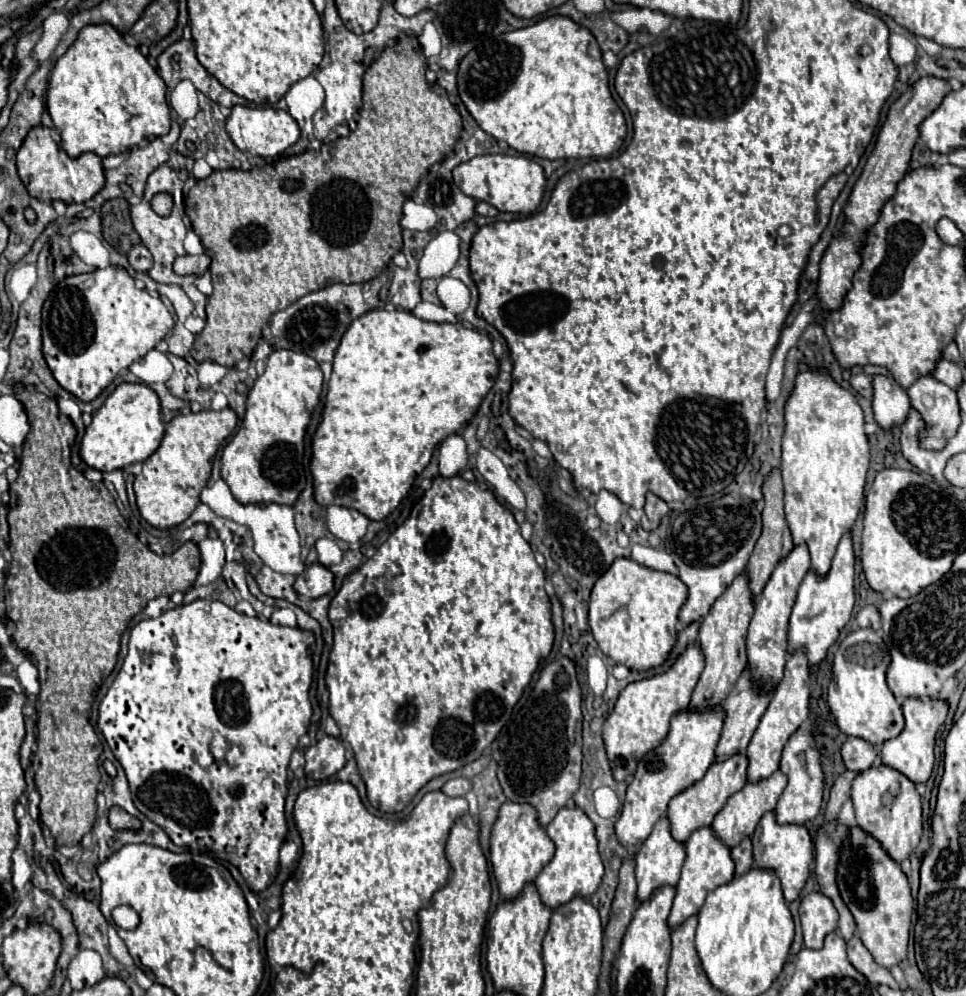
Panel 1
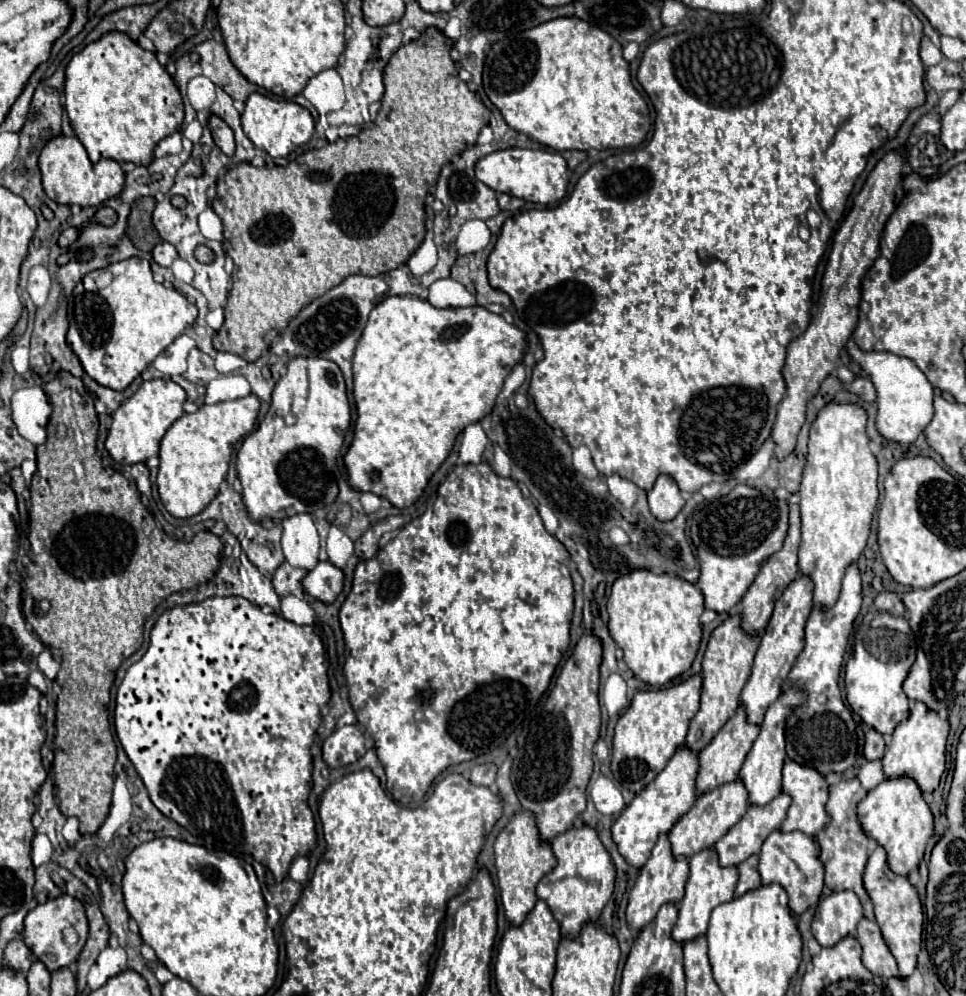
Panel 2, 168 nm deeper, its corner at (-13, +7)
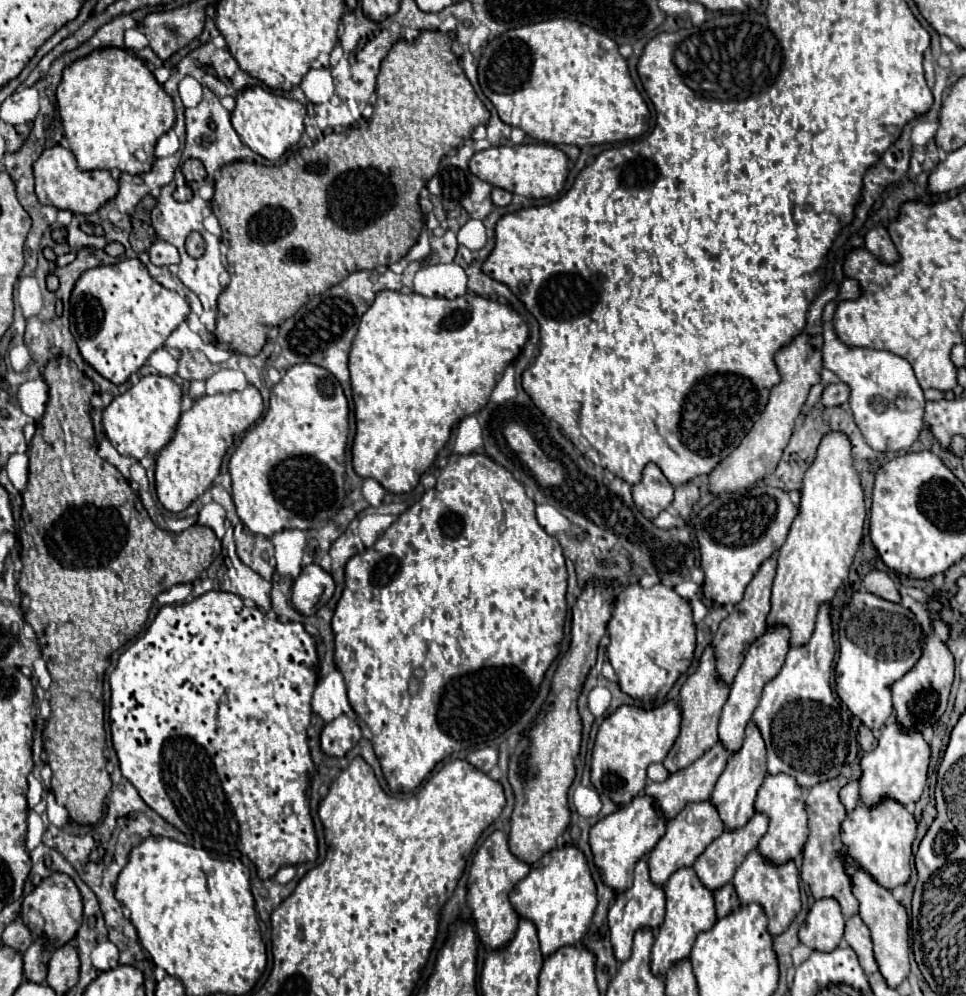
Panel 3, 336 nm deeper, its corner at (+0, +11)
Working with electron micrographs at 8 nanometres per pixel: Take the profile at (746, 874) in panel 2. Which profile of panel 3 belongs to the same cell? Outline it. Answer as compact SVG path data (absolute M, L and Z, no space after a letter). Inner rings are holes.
M726 883L720 889L716 889L714 891L714 899L716 899L716 915L718 917L728 915L730 911L734 911L740 905L738 895L736 895L736 889L734 889L732 883Z

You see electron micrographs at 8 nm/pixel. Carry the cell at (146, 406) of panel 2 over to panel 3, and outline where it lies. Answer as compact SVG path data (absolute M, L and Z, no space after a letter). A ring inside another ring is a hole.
M146 375L126 393L112 399L112 403L104 409L104 431L112 447L124 455L142 459L146 455L156 455L174 435L176 423L180 417L180 401L182 389L176 385L172 377L164 375Z

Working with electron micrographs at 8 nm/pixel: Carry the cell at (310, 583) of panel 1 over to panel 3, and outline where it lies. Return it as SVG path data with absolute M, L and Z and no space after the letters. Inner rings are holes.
M318 563L306 565L292 585L292 603L302 615L314 615L324 591L334 589L334 579Z

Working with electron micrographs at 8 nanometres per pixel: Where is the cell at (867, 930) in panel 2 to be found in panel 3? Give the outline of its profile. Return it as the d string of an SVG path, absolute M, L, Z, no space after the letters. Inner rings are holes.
M854 915L854 917L846 919L844 939L846 939L846 943L856 951L858 961L860 961L864 973L866 973L866 975L876 973L876 971L878 971L878 963L876 963L874 951L872 951L870 929L864 925L864 921L860 919L860 915Z

